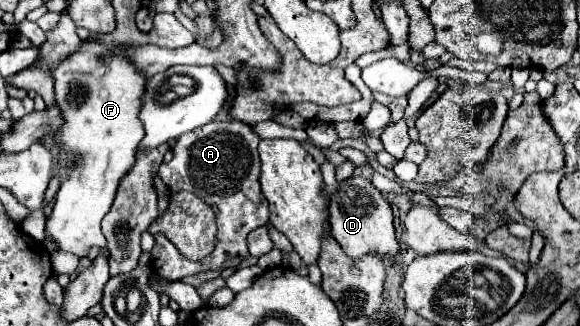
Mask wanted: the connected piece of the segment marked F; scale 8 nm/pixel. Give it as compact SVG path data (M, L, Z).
M94 39L84 41L78 53L74 53L68 61L56 67L54 81L56 81L56 103L64 115L64 127L60 133L60 143L70 151L70 155L76 157L76 165L66 181L62 181L56 203L52 207L50 217L46 219L46 237L56 245L58 251L72 253L78 259L84 259L92 247L104 247L106 239L100 231L102 217L110 211L110 205L116 195L116 187L120 179L132 169L134 155L138 149L140 139L144 137L144 127L138 119L140 111L140 97L144 93L146 77L136 71L136 67L130 63L130 59L124 59L124 55L112 55L112 59L106 59L104 63L98 61L98 55L108 55L114 45L100 45Z

